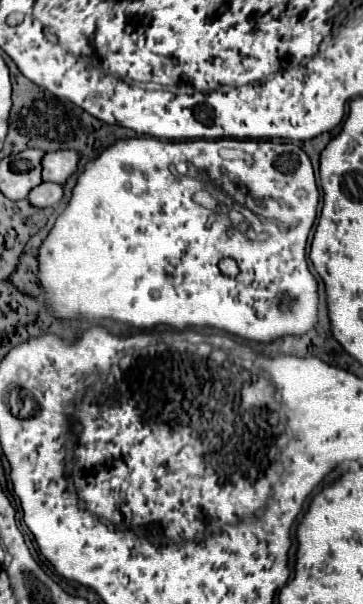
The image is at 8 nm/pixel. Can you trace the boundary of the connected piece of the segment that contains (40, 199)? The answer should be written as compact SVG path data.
M43 182L39 188L31 190L29 202L39 208L51 208L63 200L63 186L55 182Z

